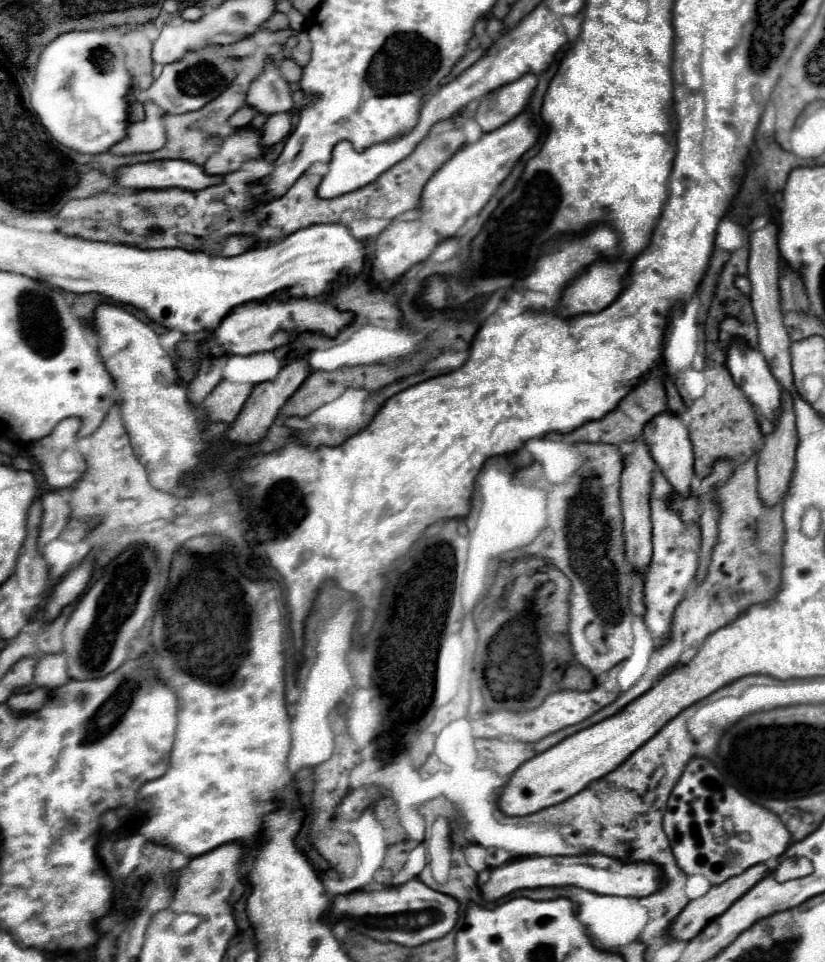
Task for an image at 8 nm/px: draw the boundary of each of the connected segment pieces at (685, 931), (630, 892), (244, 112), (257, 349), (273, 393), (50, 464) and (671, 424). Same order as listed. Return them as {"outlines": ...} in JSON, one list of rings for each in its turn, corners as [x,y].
{"outlines":[[[[760,863],[746,869],[742,875],[736,875],[720,885],[714,885],[706,895],[690,901],[684,911],[672,921],[668,935],[672,941],[688,941],[700,935],[700,931],[718,915],[722,915],[736,899],[740,899],[748,889],[752,889],[764,875],[768,865]]],[[[574,855],[574,857],[528,857],[514,859],[502,867],[486,869],[478,875],[478,889],[484,901],[498,901],[520,889],[536,887],[578,887],[600,895],[620,895],[620,897],[646,897],[660,887],[660,871],[656,865],[648,863],[620,863],[618,859],[606,855]]],[[[246,105],[246,107],[242,107],[240,111],[236,111],[236,113],[230,117],[230,125],[232,125],[232,127],[246,127],[246,125],[252,121],[254,115],[256,115],[254,107]]],[[[282,299],[282,301],[270,301],[268,305],[264,303],[246,303],[242,307],[236,307],[222,323],[218,329],[214,329],[214,337],[206,339],[204,349],[212,357],[220,357],[224,353],[234,353],[234,355],[250,355],[250,353],[262,353],[262,351],[272,351],[292,339],[296,331],[322,331],[328,337],[334,337],[340,329],[344,329],[352,321],[352,313],[340,313],[332,305],[316,301],[316,299]]],[[[290,353],[280,369],[280,373],[276,375],[276,379],[272,381],[264,381],[258,383],[252,391],[252,395],[248,397],[242,413],[238,415],[236,423],[228,429],[228,437],[232,441],[240,441],[240,443],[254,443],[260,437],[264,437],[264,433],[268,431],[268,427],[274,423],[280,407],[286,403],[286,399],[304,383],[304,379],[310,375],[308,367],[304,367],[304,355],[302,353]]],[[[76,417],[64,419],[48,437],[32,443],[28,451],[28,455],[40,465],[50,491],[72,487],[80,475],[84,475],[84,467],[88,467],[86,457],[74,445],[80,425],[82,421]]],[[[664,411],[664,415],[656,415],[656,419],[652,419],[652,423],[648,423],[648,427],[644,427],[644,441],[650,447],[650,455],[654,457],[658,469],[670,481],[672,489],[678,495],[688,495],[692,477],[694,477],[694,471],[692,471],[694,455],[692,455],[692,443],[688,439],[688,429],[682,423],[680,415],[670,413],[670,411]]]]}

